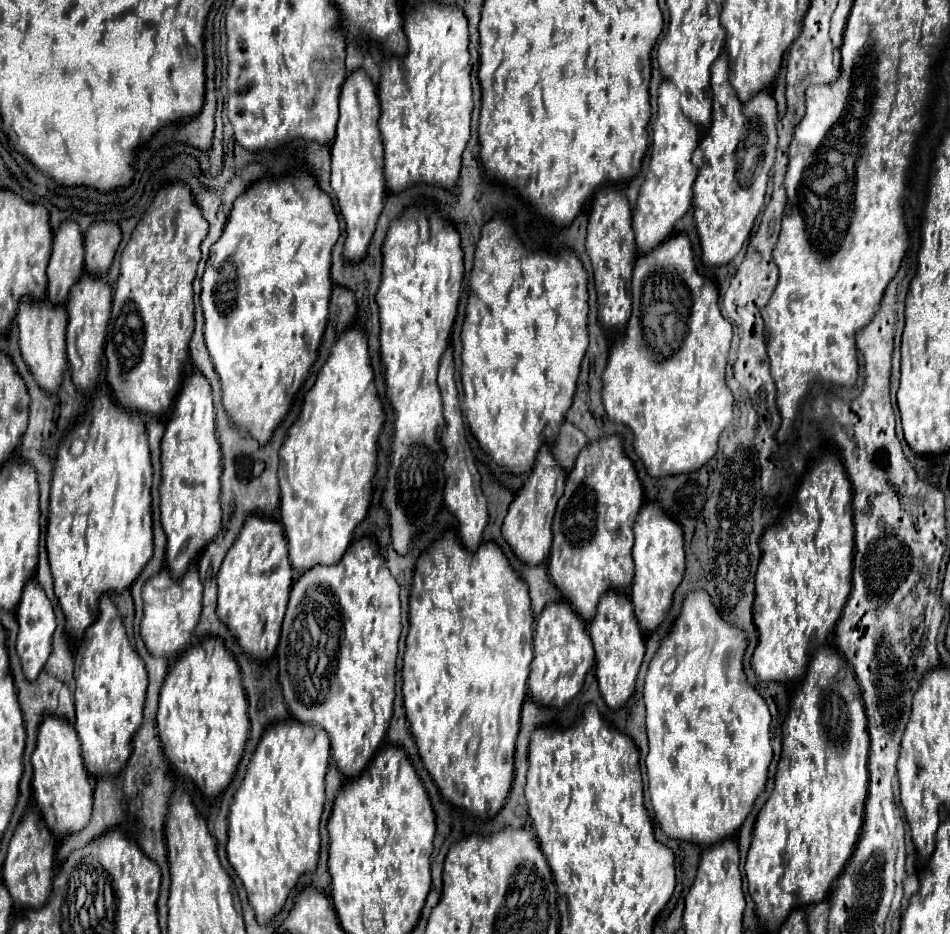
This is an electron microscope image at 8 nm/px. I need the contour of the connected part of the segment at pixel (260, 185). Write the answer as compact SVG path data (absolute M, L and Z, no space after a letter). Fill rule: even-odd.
M300 172L296 177L285 174L282 181L260 180L238 196L222 236L210 250L200 296L206 348L218 370L222 404L230 422L250 432L258 444L266 444L276 426L284 420L318 356L332 290L330 252L338 236L340 226L330 196L320 190L316 180L312 186L312 176L308 172Z

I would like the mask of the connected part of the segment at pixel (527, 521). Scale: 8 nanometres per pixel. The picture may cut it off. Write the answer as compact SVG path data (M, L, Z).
M542 446L536 458L536 466L524 484L524 488L516 494L516 498L510 504L510 510L502 524L502 536L508 542L508 546L514 550L514 554L528 566L536 566L544 562L550 554L552 546L552 516L556 510L556 502L564 492L564 470L554 460L550 446Z

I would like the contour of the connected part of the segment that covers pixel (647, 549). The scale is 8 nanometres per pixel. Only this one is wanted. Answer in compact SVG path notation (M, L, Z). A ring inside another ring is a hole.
M656 502L644 504L644 508L636 516L634 524L634 584L630 592L630 602L634 606L634 614L644 632L654 632L674 602L674 592L684 576L684 536L680 524L668 518Z

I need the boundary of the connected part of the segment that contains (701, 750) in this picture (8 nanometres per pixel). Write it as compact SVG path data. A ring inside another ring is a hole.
M694 590L686 596L678 620L662 640L646 674L644 704L650 746L646 768L656 820L666 836L700 848L710 848L710 844L718 840L736 836L768 780L768 766L772 762L772 718L764 698L748 684L742 666L744 650L746 632L722 620L708 592Z

